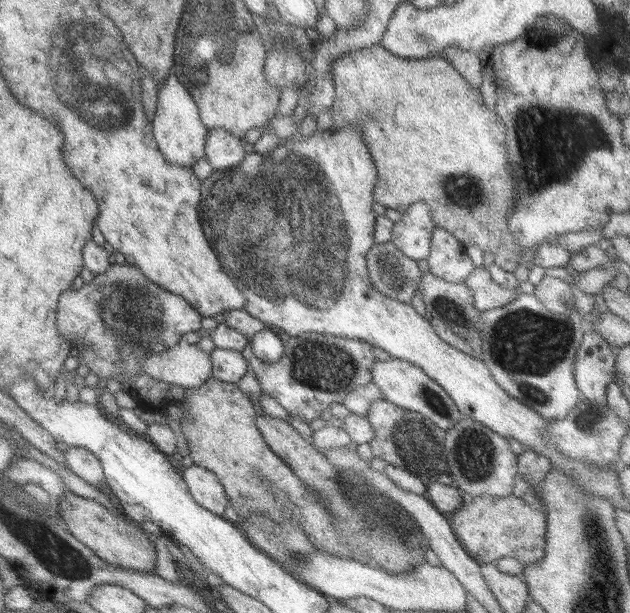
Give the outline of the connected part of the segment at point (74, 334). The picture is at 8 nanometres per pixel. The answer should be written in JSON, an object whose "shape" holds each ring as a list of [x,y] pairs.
{"shape":[[[115,262],[109,264],[109,268],[101,274],[93,275],[93,278],[83,283],[79,289],[71,287],[71,290],[63,291],[56,303],[56,320],[59,335],[69,343],[70,348],[77,350],[77,362],[87,366],[89,373],[95,374],[98,379],[115,378],[120,381],[119,390],[129,394],[142,412],[157,411],[167,406],[169,384],[151,380],[147,374],[143,374],[143,370],[139,368],[141,359],[151,353],[161,353],[164,349],[171,348],[182,334],[195,332],[201,328],[201,316],[183,298],[159,288],[154,282],[149,282],[135,268]]]}

